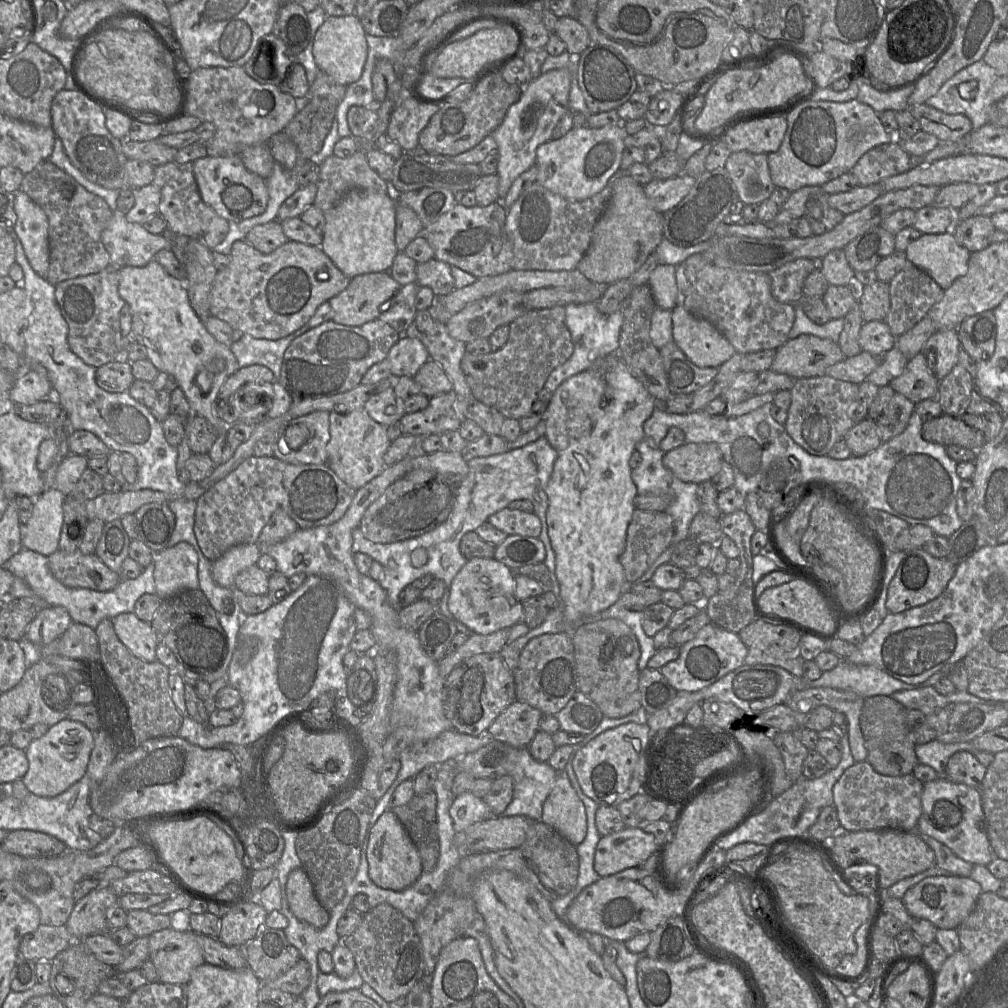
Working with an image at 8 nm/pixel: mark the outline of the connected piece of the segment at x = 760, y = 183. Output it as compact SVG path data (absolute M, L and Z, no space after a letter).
M732 152L724 168L737 189L739 200L745 204L760 204L776 189L765 153Z

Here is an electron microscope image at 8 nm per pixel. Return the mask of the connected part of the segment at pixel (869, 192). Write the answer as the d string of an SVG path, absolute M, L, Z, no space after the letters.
M878 185L857 186L848 192L839 192L827 195L826 200L830 207L839 210L845 215L858 211L868 205L884 192Z

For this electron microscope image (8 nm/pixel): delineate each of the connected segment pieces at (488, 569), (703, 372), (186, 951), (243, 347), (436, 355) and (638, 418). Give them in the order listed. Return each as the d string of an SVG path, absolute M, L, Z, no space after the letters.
M494 558L469 559L447 588L447 595L450 613L465 624L472 634L488 635L524 622L522 602L515 596L514 571Z
M674 341L659 350L671 394L693 394L718 373L718 368L701 368L693 364Z
M169 927L149 936L149 959L156 968L159 982L185 986L193 970L205 963L197 935L202 934Z
M306 324L294 333L278 340L259 339L244 334L238 341L233 342L230 348L237 359L239 368L250 365L262 365L269 368L277 380L280 376L286 349L293 339L309 329Z
M417 310L413 322L404 335L410 338L417 338L424 344L430 360L437 362L453 383L453 392L458 398L474 398L461 369L461 359L466 353L466 343L452 338L444 323L434 320L428 310Z
M615 357L608 360L601 370L589 369L580 372L565 380L552 394L549 405L544 413L543 419L546 423L545 438L557 452L557 459L553 471L546 486L548 497L547 526L551 547L555 553L555 575L560 587L561 604L564 612L565 624L569 627L579 627L588 622L581 622L588 616L600 613L614 603L621 596L621 587L626 580L620 556L625 550L627 528L636 507L635 498L638 495L637 488L631 478L632 469L629 460L636 450L636 445L645 437L643 424L651 416L655 409L656 399L649 393L645 386L630 372L626 364Z

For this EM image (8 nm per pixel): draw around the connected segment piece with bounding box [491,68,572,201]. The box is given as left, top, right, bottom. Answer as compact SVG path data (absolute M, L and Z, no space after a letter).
M555 69L533 78L523 90L520 99L512 104L502 123L491 133L499 154L497 175L499 200L506 197L514 180L536 163L536 149L549 141L553 129L569 110L569 92L572 74L569 69Z

